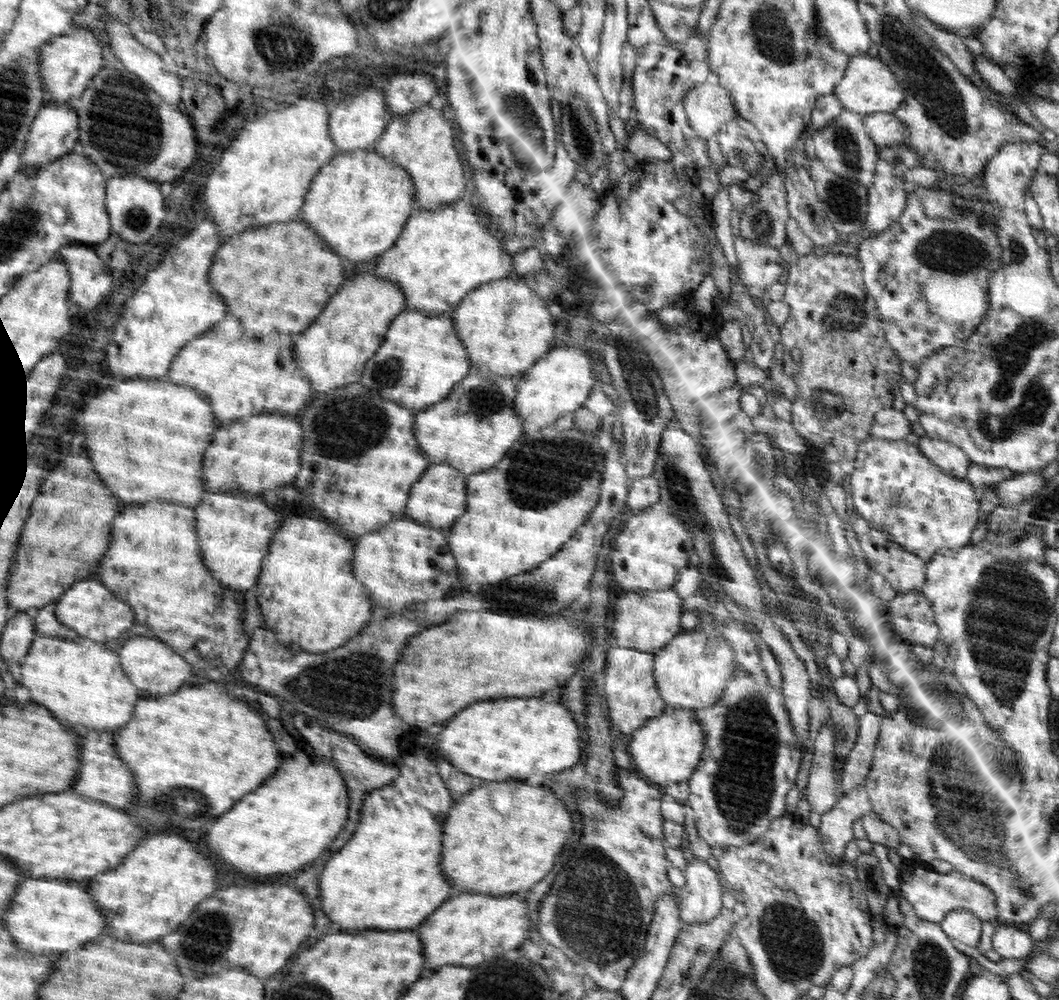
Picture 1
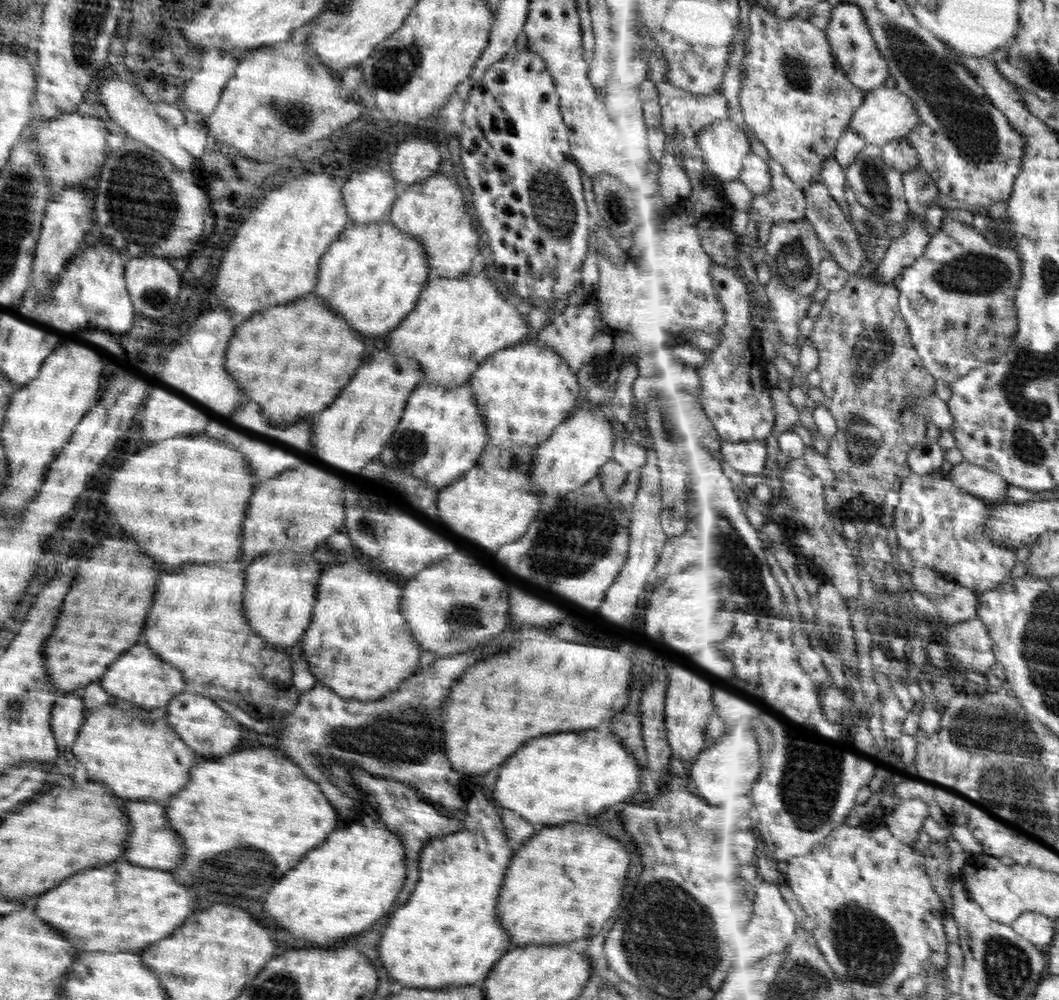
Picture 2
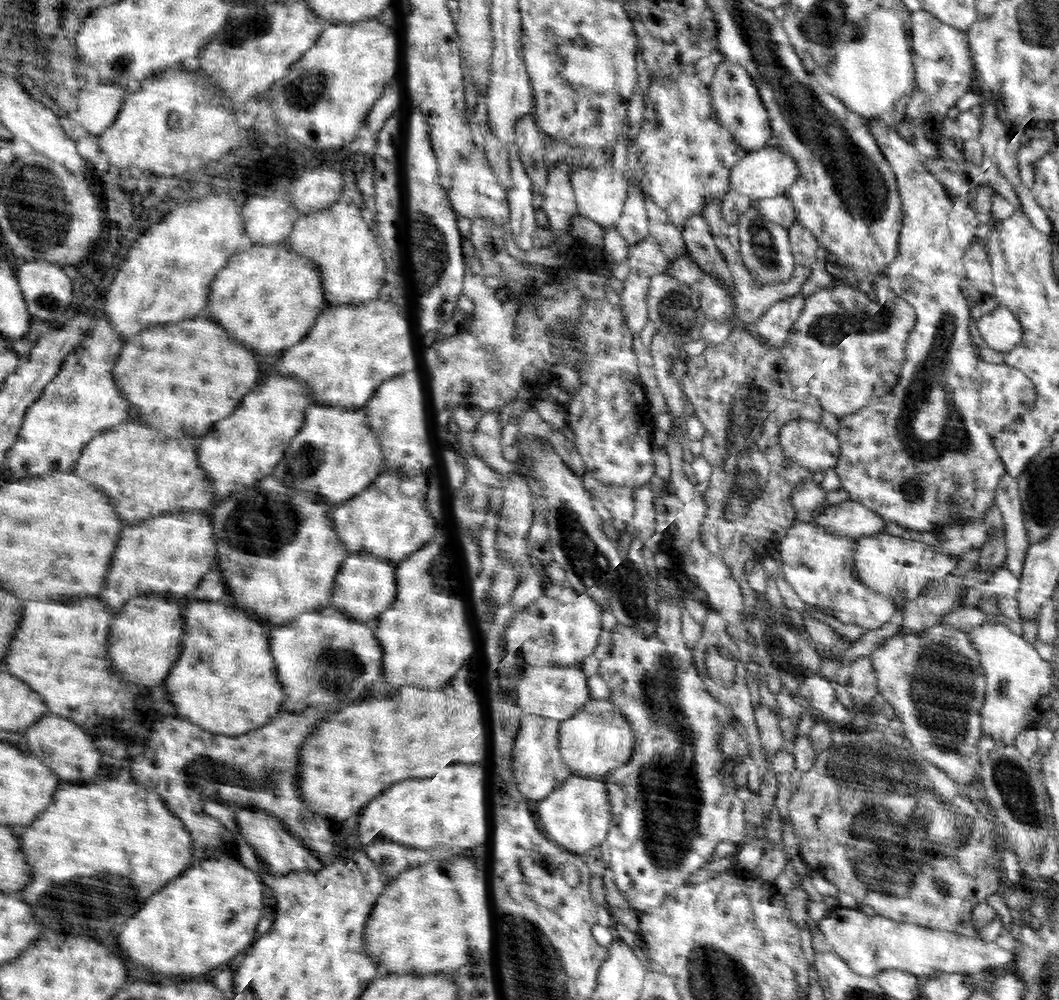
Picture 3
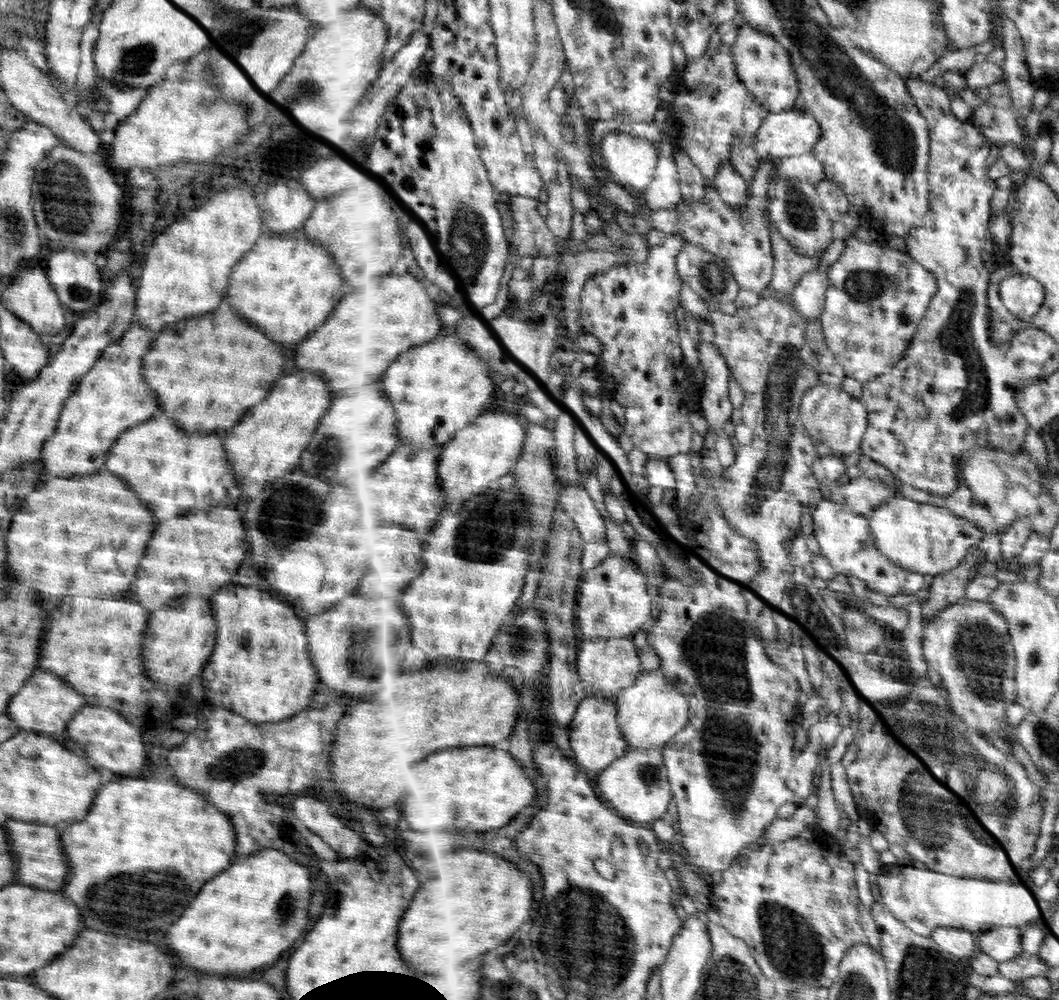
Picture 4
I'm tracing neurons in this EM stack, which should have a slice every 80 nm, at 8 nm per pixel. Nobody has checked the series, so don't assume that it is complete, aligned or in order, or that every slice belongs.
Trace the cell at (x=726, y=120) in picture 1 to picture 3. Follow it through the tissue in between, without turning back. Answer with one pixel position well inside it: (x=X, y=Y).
(x=601, y=193)

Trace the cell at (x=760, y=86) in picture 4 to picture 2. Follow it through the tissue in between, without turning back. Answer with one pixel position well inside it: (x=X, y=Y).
(x=854, y=49)

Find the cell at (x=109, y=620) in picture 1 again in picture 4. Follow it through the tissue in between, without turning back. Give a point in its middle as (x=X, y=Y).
(x=46, y=705)

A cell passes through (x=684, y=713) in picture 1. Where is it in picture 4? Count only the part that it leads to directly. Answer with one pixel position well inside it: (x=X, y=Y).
(x=637, y=786)

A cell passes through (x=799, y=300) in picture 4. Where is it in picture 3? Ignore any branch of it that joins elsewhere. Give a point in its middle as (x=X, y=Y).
(x=774, y=327)

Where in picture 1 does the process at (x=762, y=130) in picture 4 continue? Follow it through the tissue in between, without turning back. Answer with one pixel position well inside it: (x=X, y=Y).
(x=867, y=87)

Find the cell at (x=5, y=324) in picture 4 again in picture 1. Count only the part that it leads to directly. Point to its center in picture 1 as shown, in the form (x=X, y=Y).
(x=92, y=286)

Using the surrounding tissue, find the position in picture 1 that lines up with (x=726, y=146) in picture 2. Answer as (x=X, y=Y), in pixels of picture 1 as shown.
(x=700, y=108)

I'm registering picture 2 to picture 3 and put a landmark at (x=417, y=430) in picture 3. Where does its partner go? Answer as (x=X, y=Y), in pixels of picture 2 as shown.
(x=505, y=414)

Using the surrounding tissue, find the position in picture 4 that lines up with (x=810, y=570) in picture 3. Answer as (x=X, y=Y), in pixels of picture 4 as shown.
(x=844, y=542)

